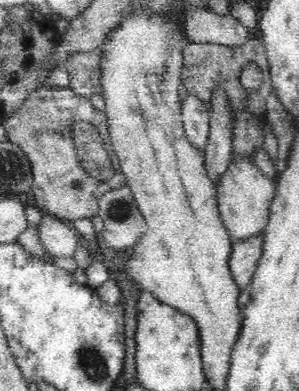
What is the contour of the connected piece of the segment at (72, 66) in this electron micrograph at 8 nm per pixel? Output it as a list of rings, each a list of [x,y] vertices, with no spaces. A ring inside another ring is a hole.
[[[100,48],[76,54],[69,59],[65,69],[70,76],[69,87],[87,98],[102,93],[100,86]]]

